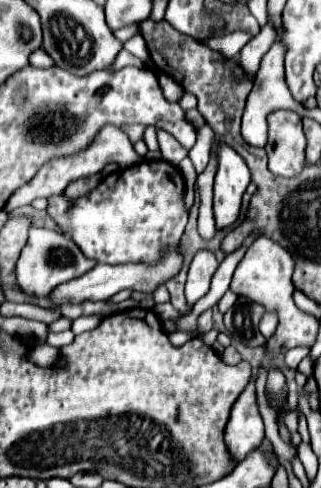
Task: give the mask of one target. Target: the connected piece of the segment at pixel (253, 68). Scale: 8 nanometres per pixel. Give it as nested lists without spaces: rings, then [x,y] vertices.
[[[267,23],[259,31],[259,35],[255,35],[239,53],[239,63],[241,63],[245,73],[257,73],[259,71],[259,61],[267,53],[267,49],[271,47],[273,41],[275,41],[275,29],[271,29],[271,25]]]

